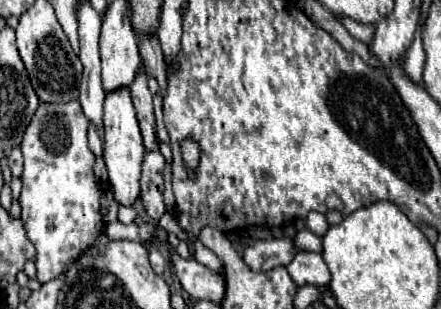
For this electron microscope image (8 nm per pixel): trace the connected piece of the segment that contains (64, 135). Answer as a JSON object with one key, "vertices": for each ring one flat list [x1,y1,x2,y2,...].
{"vertices":[[77,100,67,104,39,104,19,144,25,156,25,168,21,174,23,190,19,196,21,222,27,230,27,238,33,242,37,250,35,266,37,266,39,282,49,282,51,278,59,276,71,262,79,258,79,254,85,248,89,248,95,242,97,234,103,228,103,216,99,210,101,188,97,186,93,174,95,156,87,146,87,128,89,128,89,120,83,116,83,110]]}

